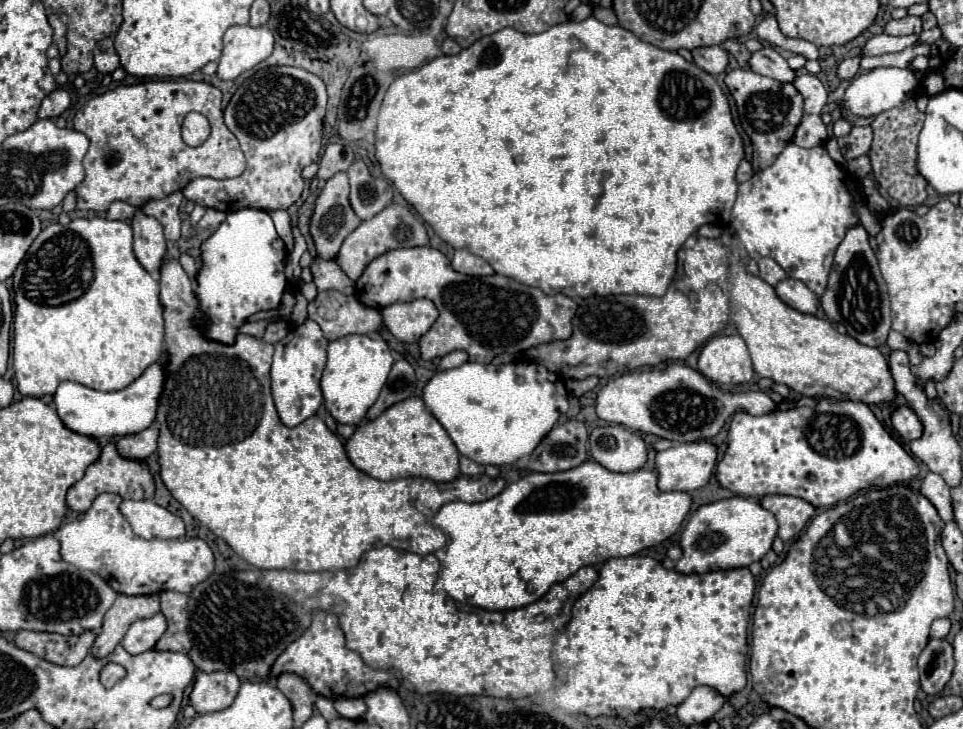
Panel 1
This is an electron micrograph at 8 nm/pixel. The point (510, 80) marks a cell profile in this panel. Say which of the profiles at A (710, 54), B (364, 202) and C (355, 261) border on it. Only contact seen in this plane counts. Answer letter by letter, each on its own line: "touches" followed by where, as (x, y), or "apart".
A: touches (703, 70)
B: touches (389, 182)
C: touches (419, 218)

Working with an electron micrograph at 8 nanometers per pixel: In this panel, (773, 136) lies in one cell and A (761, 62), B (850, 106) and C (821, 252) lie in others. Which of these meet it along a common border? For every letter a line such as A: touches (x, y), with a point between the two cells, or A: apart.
A: touches (770, 77)
B: apart
C: touches (774, 159)

